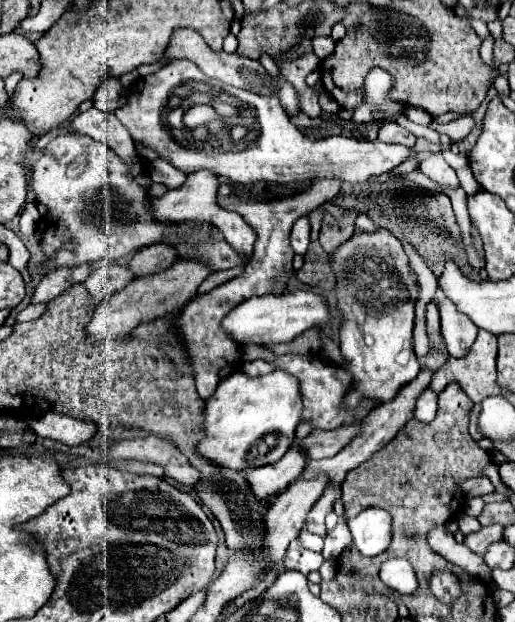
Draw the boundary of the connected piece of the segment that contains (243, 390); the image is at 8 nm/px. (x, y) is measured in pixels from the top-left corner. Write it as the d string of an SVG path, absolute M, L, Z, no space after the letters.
M272 370L270 374L250 378L244 372L230 374L220 382L216 392L206 400L206 412L202 428L206 430L206 438L198 444L200 456L212 460L218 466L228 466L234 470L256 468L276 462L284 456L288 446L296 440L296 426L302 420L302 398L300 398L300 380L284 370Z

